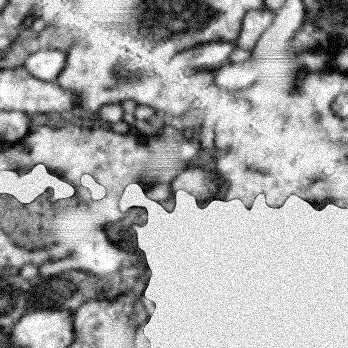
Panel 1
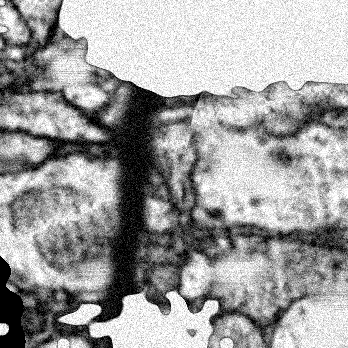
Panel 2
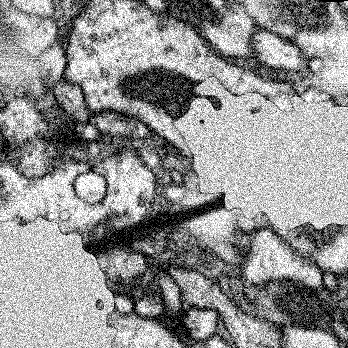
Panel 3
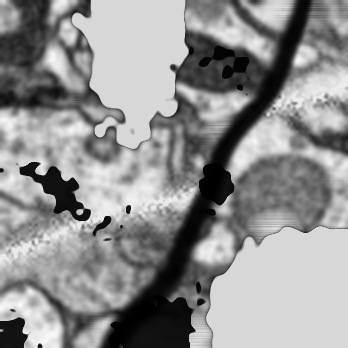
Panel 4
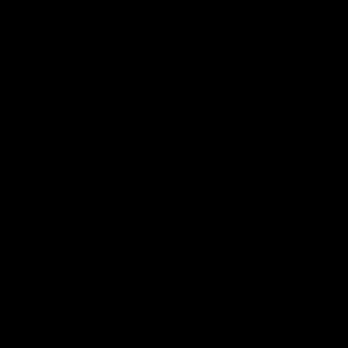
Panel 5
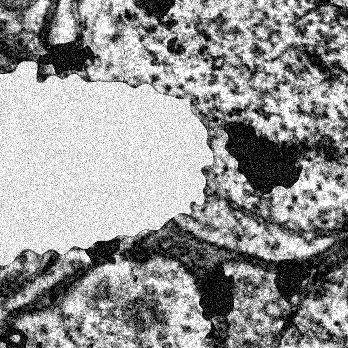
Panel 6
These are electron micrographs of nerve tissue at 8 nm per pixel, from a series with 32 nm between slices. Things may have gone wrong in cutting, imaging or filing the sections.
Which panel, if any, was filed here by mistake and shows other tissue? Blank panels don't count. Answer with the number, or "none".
6

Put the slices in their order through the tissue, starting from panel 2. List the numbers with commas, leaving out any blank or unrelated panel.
2, 4, 1, 3

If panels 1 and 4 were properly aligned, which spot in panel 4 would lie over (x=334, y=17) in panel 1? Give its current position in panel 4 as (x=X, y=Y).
(x=10, y=53)

